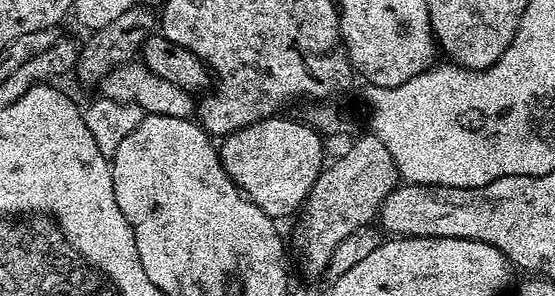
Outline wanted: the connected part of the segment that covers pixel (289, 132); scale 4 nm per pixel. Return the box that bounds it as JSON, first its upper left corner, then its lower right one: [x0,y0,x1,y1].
[218,116,326,220]

